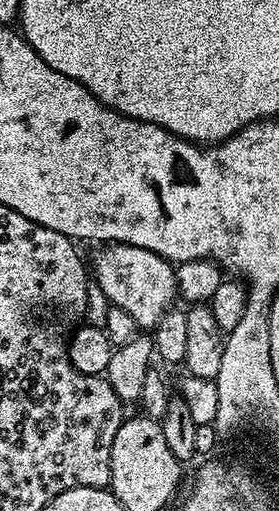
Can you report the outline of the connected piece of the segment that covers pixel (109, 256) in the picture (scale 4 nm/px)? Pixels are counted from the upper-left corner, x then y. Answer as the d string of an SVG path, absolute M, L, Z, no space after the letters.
M106 243L91 260L91 276L114 308L127 310L143 330L156 327L158 321L172 309L177 295L177 273L174 265L151 250L130 244Z

